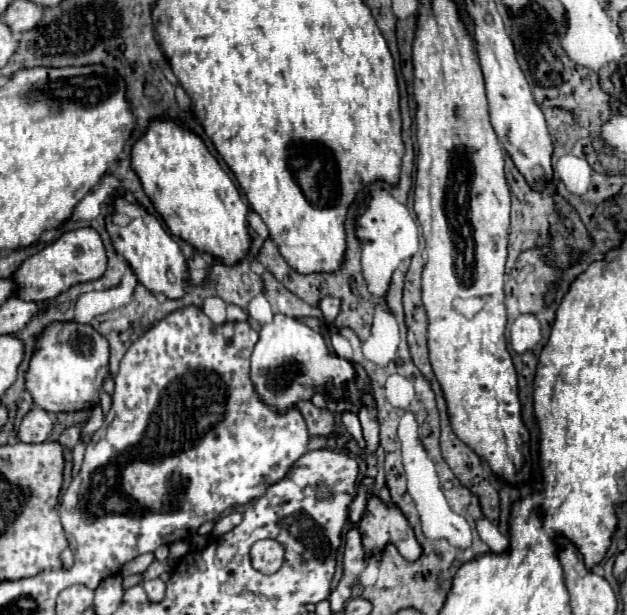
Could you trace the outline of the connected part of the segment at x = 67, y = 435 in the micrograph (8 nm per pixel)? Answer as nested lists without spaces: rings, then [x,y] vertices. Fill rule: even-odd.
[[[74,424],[74,426],[68,426],[68,428],[60,434],[58,442],[60,442],[62,446],[66,446],[66,448],[72,448],[72,446],[78,442],[78,438],[80,438],[82,428],[84,428],[84,424]]]

